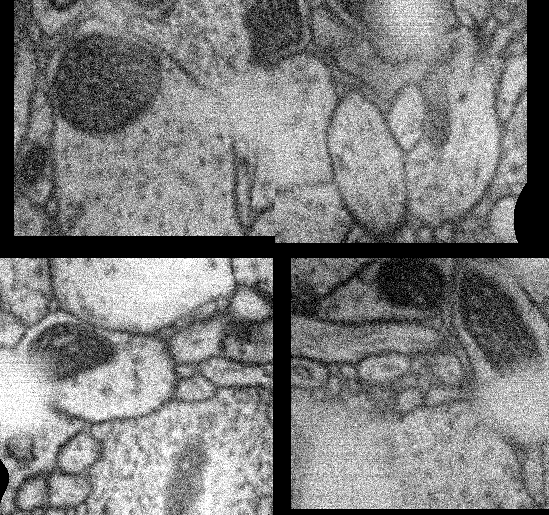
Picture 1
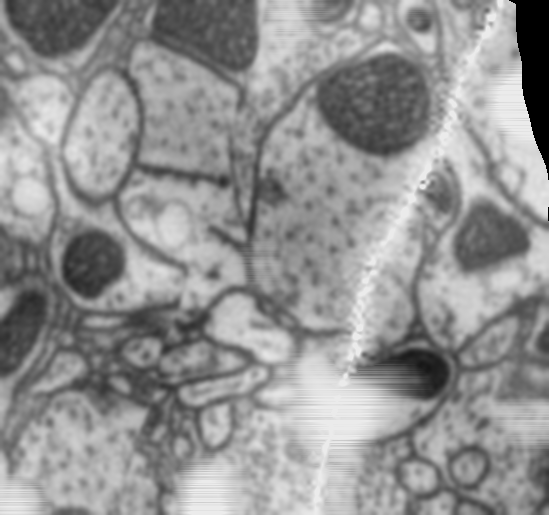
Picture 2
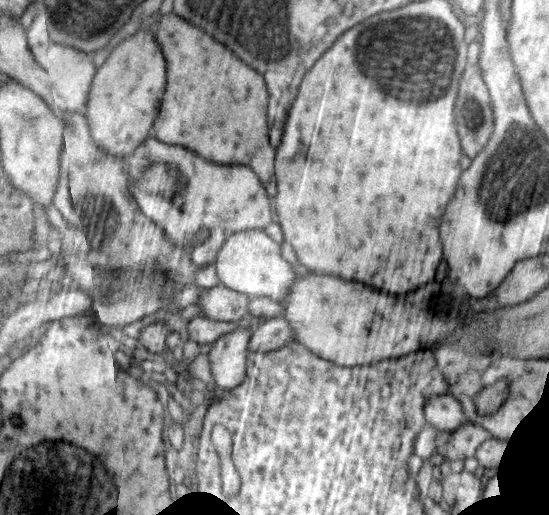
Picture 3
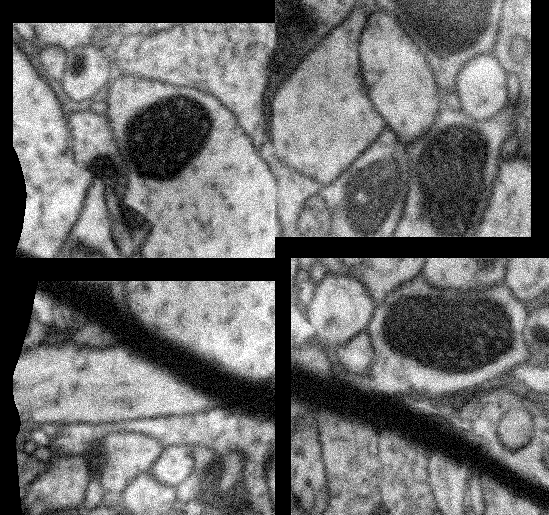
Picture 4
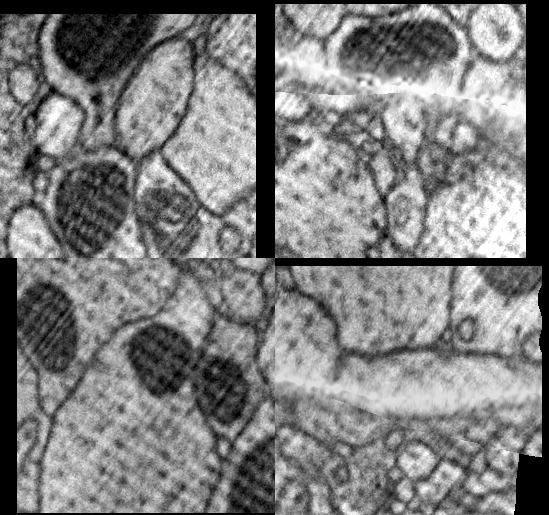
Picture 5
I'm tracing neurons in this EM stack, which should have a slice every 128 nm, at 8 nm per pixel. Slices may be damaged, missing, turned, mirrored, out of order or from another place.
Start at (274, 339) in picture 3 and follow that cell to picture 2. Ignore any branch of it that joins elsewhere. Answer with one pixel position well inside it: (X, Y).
(277, 394)

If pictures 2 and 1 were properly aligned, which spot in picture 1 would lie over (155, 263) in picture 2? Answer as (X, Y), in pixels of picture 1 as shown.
(361, 282)

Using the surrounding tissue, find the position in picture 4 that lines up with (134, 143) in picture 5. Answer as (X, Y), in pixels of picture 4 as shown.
(413, 110)

